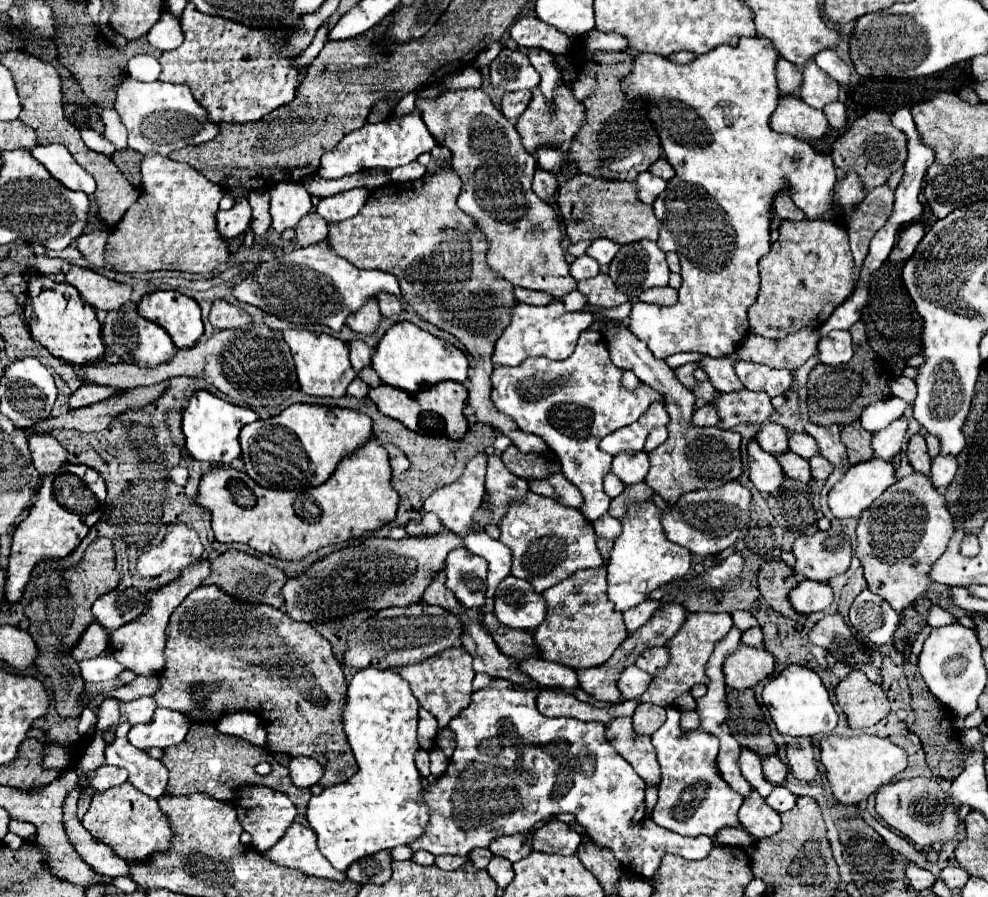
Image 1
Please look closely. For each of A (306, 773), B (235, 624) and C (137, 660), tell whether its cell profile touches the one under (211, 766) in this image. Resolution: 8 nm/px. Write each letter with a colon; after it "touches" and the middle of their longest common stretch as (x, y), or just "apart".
A: touches (293, 782)
B: touches (201, 721)
C: apart

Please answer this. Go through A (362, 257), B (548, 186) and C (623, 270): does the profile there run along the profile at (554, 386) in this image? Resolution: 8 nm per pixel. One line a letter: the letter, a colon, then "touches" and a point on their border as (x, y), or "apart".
A: touches (510, 417)
B: apart
C: apart

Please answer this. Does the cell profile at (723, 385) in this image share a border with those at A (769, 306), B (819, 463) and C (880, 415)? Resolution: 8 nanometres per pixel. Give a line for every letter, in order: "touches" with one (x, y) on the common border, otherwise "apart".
A: apart
B: apart
C: apart

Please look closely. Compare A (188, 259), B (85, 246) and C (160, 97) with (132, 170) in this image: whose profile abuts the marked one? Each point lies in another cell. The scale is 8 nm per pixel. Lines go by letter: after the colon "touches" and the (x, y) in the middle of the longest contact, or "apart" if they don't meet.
A: touches (141, 173)
B: apart
C: touches (137, 151)

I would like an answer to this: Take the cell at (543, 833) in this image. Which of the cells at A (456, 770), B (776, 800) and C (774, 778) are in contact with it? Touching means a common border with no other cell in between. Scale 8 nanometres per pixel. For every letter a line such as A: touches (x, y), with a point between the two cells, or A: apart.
A: touches (543, 822)
B: apart
C: apart

